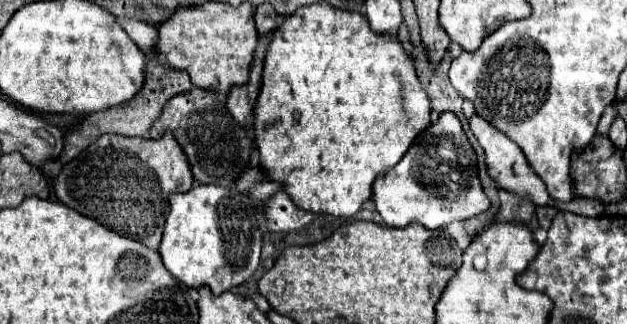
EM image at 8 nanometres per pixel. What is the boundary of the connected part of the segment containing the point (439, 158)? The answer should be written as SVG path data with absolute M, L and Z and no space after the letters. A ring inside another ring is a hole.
M445 112L439 116L437 124L417 136L397 166L375 178L375 210L381 214L385 224L395 228L405 228L417 222L429 230L437 230L453 220L469 220L489 208L489 198L479 184L475 162L475 152L461 128L459 118L453 112ZM435 176L441 176L443 184L437 184Z

